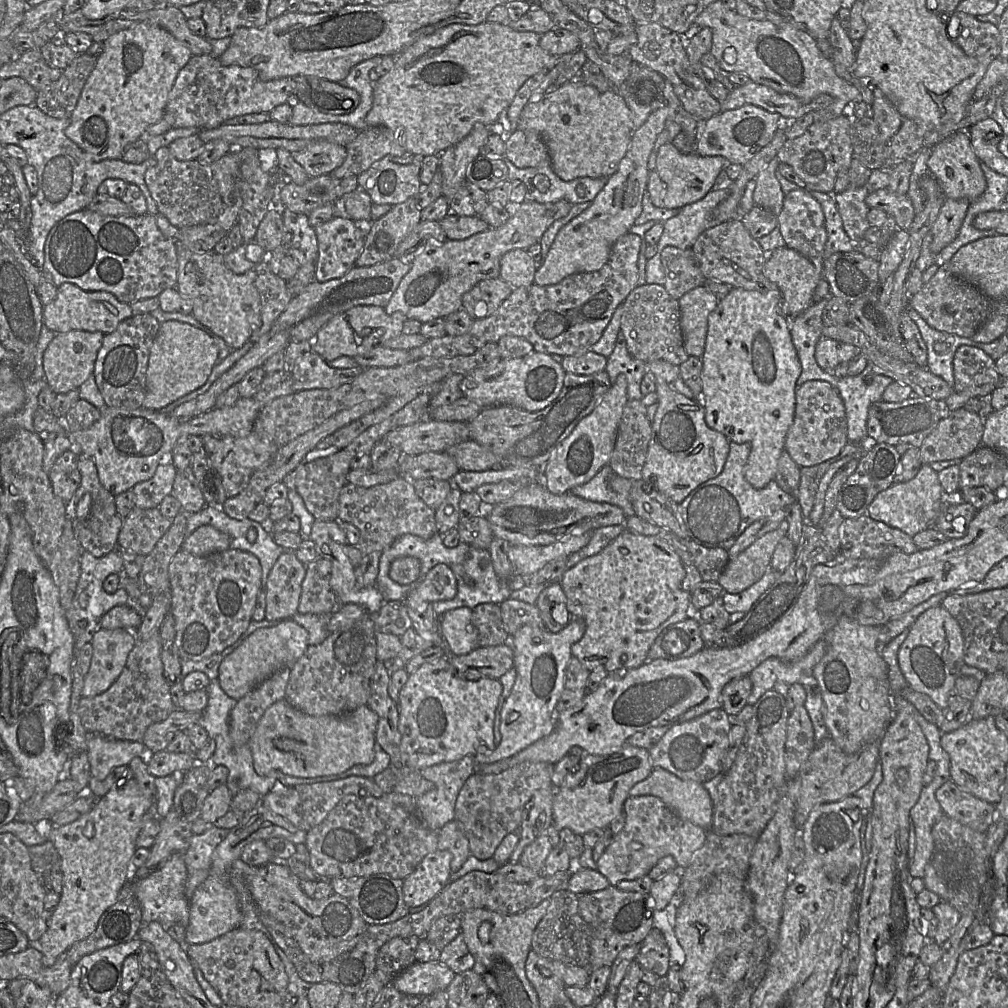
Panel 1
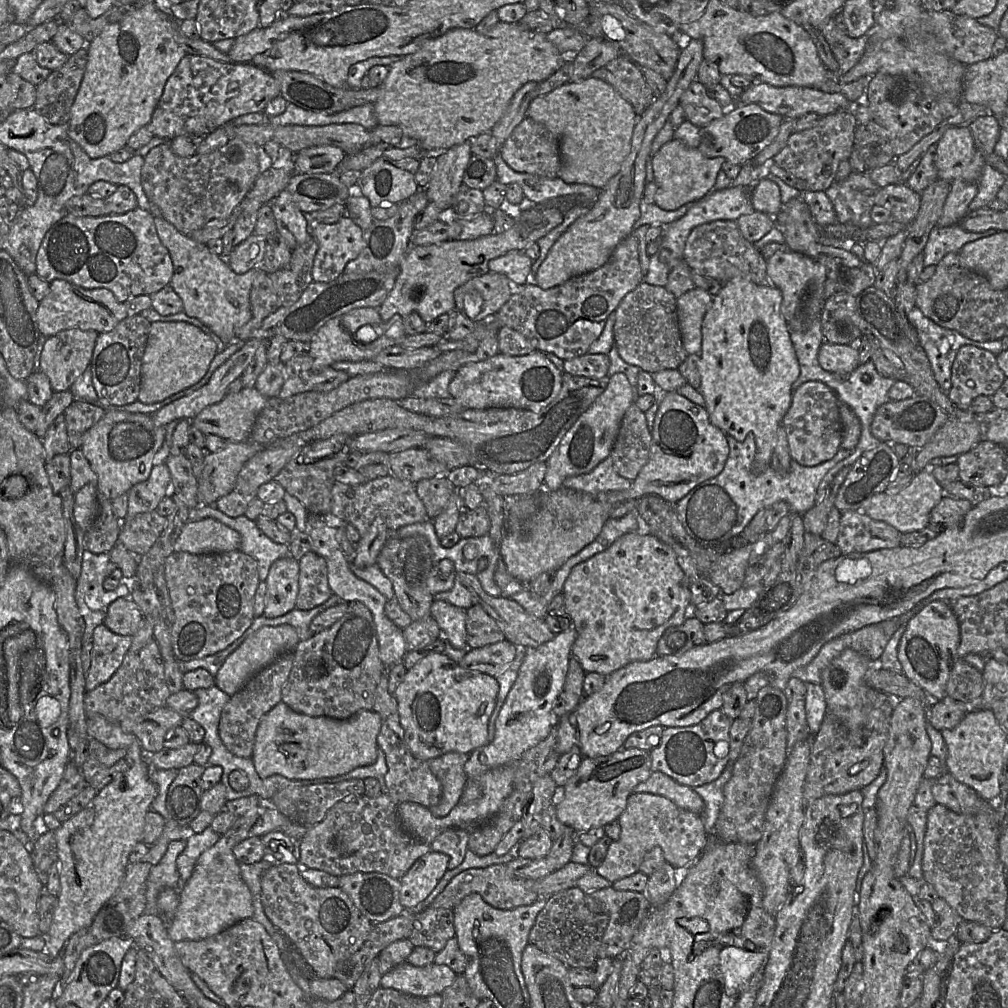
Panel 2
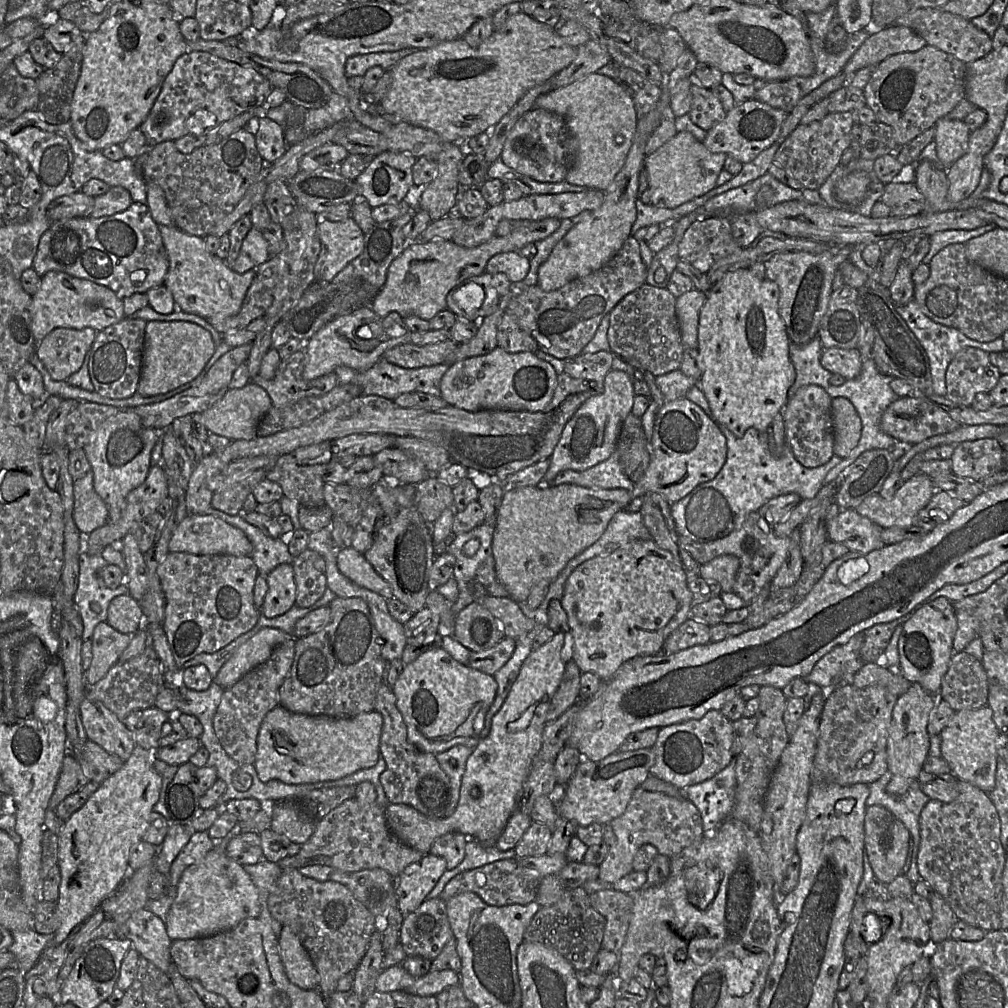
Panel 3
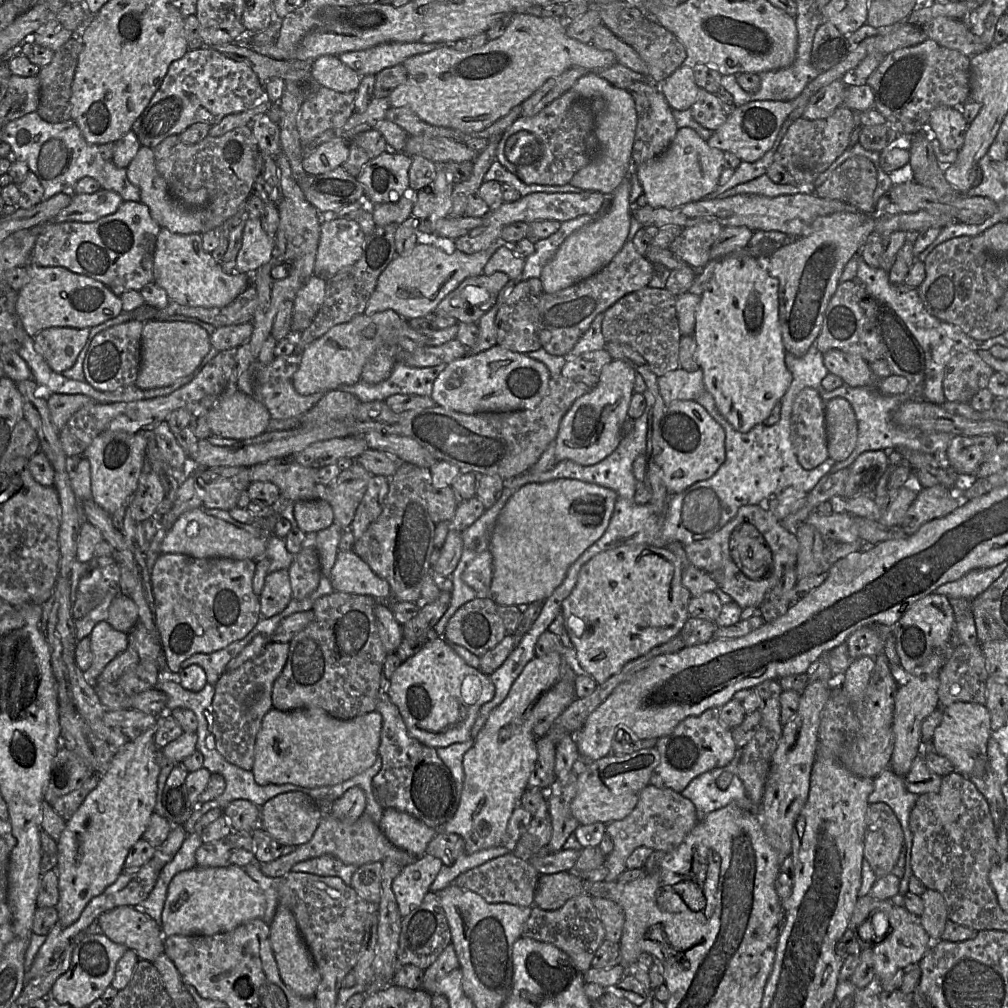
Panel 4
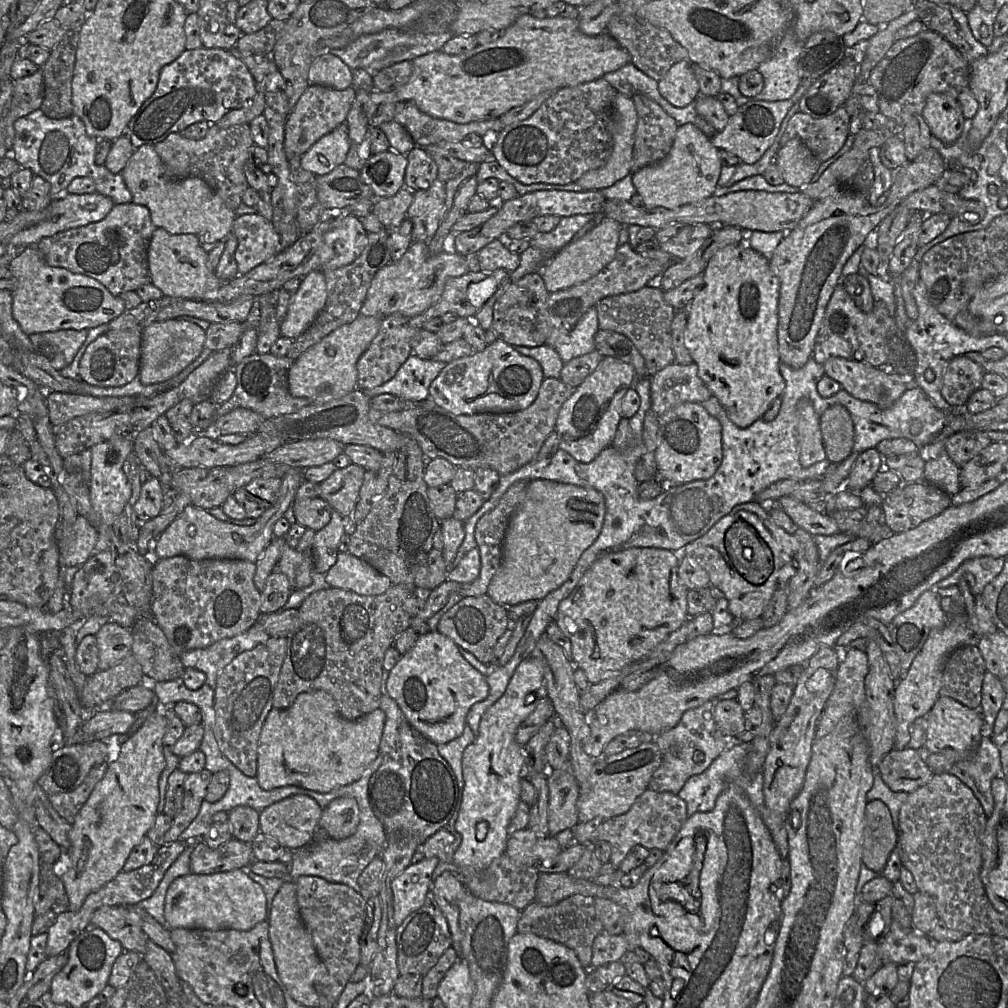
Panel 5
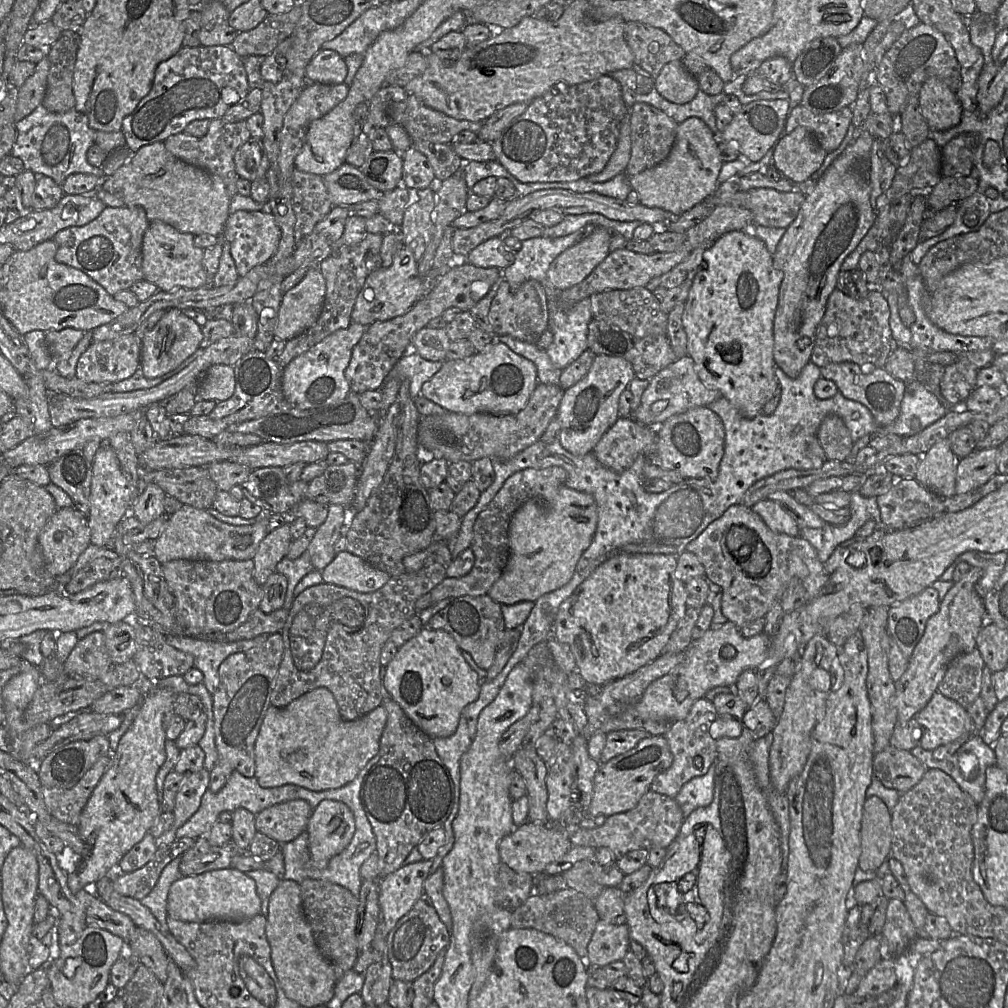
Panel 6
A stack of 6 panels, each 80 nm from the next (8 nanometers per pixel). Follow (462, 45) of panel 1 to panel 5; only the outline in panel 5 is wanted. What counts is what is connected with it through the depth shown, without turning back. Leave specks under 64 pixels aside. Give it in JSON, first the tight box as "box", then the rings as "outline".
{"box":[395,14,629,124],"outline":[[[525,14],[502,31],[497,40],[479,44],[467,53],[449,55],[439,50],[414,58],[409,81],[399,86],[395,92],[399,101],[412,101],[422,112],[434,118],[467,124],[497,119],[541,93],[554,92],[564,87],[575,87],[597,80],[629,62],[629,53],[607,32],[597,36],[587,36],[579,30],[578,19],[559,16],[538,19]]]}

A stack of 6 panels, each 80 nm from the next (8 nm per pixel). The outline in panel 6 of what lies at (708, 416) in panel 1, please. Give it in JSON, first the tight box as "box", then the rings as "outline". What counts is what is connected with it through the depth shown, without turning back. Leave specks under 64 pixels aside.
{"box":[682,231,783,419],"outline":[[[731,231],[705,250],[685,302],[682,321],[687,335],[687,353],[694,360],[699,379],[707,387],[718,390],[747,419],[762,413],[764,405],[779,388],[774,371],[773,326],[782,280],[783,272],[773,266],[773,255],[761,239],[743,231]]]}

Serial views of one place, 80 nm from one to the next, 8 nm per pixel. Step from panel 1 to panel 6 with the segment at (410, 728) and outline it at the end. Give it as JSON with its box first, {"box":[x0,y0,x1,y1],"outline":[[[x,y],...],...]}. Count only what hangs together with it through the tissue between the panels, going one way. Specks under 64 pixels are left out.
{"box":[384,626,482,738],"outline":[[[424,626],[415,637],[398,648],[395,657],[386,666],[384,685],[392,699],[421,730],[432,738],[453,735],[464,707],[479,697],[482,681],[465,661],[461,651],[448,632]]]}

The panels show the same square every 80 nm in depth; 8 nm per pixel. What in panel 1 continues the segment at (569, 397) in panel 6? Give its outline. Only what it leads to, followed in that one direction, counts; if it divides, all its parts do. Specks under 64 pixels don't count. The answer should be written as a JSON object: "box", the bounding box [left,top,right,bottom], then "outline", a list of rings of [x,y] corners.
{"box":[541,375,628,495],"outline":[[[618,375],[615,383],[611,385],[593,411],[584,417],[552,452],[541,469],[543,484],[549,492],[556,495],[570,492],[572,488],[590,481],[603,466],[609,463],[623,410],[628,402],[627,388],[626,376]]]}

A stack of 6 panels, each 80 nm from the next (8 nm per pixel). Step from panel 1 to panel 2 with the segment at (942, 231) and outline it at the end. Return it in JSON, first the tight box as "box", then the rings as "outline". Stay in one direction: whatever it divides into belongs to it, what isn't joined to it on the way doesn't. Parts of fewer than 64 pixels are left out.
{"box":[936,179,978,227],"outline":[[[959,179],[952,181],[936,226],[949,227],[960,223],[977,192],[978,182],[972,183]]]}

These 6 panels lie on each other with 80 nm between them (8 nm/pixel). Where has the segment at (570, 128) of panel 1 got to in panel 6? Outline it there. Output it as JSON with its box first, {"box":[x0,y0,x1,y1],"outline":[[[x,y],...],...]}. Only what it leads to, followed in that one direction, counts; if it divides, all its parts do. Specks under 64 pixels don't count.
{"box":[588,110,631,183],"outline":[[[630,110],[620,124],[619,136],[616,149],[610,157],[604,169],[596,174],[589,175],[588,180],[595,183],[609,181],[616,175],[625,172],[631,154],[630,139]]]}

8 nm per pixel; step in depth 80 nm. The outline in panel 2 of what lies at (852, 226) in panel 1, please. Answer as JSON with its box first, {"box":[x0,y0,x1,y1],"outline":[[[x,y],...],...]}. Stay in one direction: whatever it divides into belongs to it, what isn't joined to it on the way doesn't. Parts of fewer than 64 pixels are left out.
{"box":[824,170,880,230],"outline":[[[868,170],[861,173],[852,171],[844,180],[834,181],[824,192],[834,206],[839,223],[850,224],[860,230],[865,230],[873,224],[870,212],[875,205],[874,196],[879,189],[880,187],[869,177]]]}

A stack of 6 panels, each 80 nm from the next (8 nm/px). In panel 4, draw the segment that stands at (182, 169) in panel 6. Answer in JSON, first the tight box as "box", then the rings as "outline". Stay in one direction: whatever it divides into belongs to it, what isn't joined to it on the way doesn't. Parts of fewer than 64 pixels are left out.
{"box":[127,145,204,234],"outline":[[[143,145],[140,147],[127,167],[127,177],[133,185],[139,188],[140,202],[148,206],[152,219],[160,227],[165,227],[177,234],[204,233],[203,212],[184,206],[170,194],[165,180],[156,169],[152,148]]]}

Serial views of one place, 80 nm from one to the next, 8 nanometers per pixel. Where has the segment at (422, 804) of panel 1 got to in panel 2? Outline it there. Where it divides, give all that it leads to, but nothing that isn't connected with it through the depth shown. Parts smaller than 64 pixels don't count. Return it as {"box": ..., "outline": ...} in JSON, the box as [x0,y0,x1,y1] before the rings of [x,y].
{"box":[428,752,469,816],"outline":[[[448,752],[428,761],[431,772],[442,785],[439,803],[429,808],[434,816],[447,816],[459,803],[468,779],[465,764],[469,757],[468,753]]]}

